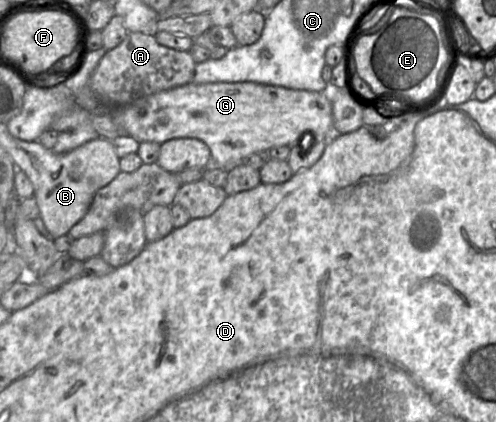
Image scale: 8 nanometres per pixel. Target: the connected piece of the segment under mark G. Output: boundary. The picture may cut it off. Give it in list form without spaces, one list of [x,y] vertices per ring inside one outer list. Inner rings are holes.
[[[190,82],[186,85],[172,88],[169,90],[161,91],[149,96],[141,97],[133,102],[116,107],[110,110],[111,119],[119,127],[123,128],[126,134],[134,138],[139,143],[141,142],[156,142],[162,144],[168,140],[175,138],[196,138],[207,144],[211,151],[211,161],[216,167],[221,169],[230,170],[235,165],[244,162],[251,154],[262,151],[269,150],[272,147],[286,145],[292,147],[299,142],[304,134],[309,132],[316,135],[317,140],[328,141],[334,134],[333,127],[333,116],[332,116],[332,104],[331,101],[326,97],[323,92],[307,91],[307,90],[297,90],[289,89],[281,86],[266,85],[256,82],[214,82],[205,84],[195,84]]]

